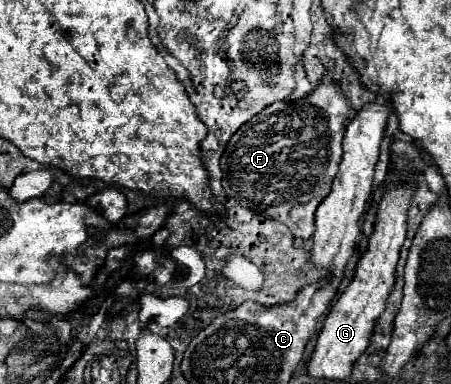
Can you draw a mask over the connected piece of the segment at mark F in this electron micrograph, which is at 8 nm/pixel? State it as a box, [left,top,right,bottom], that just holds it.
[220,75,352,243]

